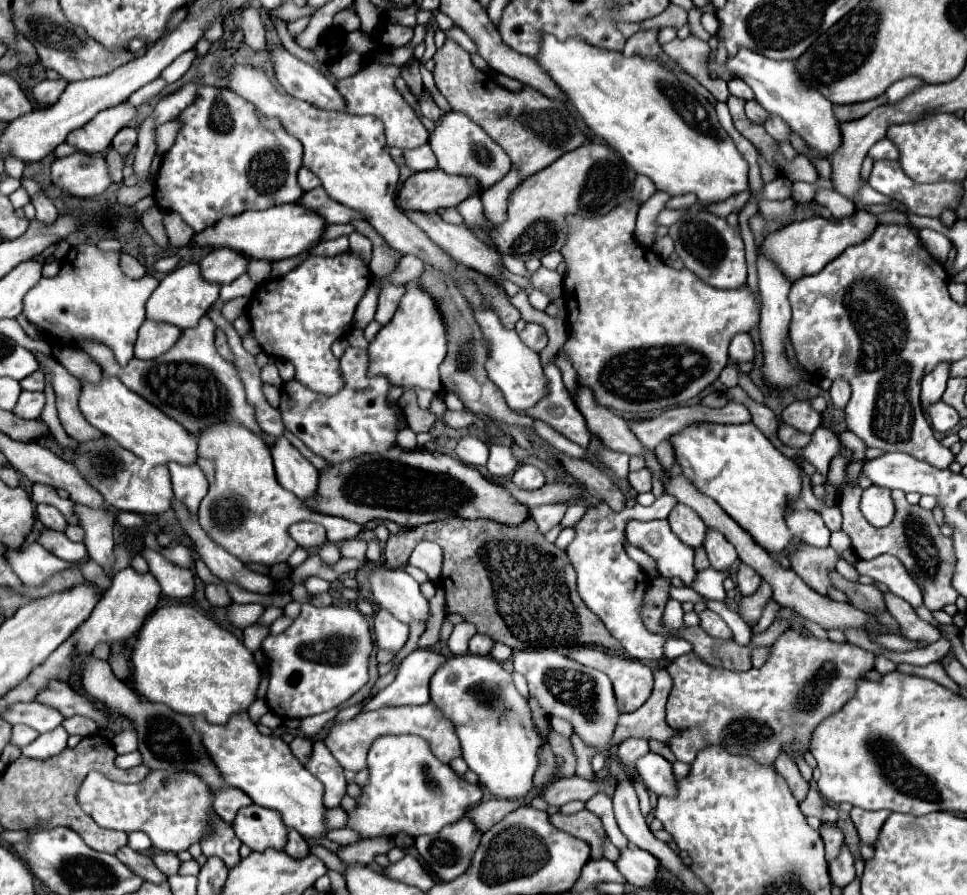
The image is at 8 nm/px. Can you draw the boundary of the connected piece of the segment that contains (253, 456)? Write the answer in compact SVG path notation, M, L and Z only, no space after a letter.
M217 422L197 432L199 462L197 466L209 480L209 492L199 506L199 524L207 536L239 558L243 564L273 566L287 562L297 548L287 528L295 522L319 522L326 530L329 542L355 538L363 526L339 516L327 516L309 510L295 494L285 490L273 470L273 460L267 442L239 422Z

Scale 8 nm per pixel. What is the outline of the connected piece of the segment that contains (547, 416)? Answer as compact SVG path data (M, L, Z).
M555 360L545 364L545 376L549 380L549 394L547 398L543 398L535 410L528 410L527 412L517 412L543 420L547 422L551 428L555 428L559 434L567 436L569 440L581 444L583 448L587 448L591 432L587 430L587 424L583 420L583 416L579 414L575 402L571 400L567 388L563 386L561 380L561 372L555 364Z

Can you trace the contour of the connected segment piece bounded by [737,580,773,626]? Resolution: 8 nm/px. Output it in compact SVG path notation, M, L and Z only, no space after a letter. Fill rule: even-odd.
M763 580L761 586L759 586L759 590L755 594L743 596L741 602L739 602L739 608L737 608L737 614L743 618L743 622L747 622L749 626L755 624L755 622L759 622L765 606L767 606L767 602L771 598L771 594L773 594L771 584Z

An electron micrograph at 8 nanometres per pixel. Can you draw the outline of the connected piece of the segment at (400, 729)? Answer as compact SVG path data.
M433 702L421 704L421 706L393 706L393 708L383 708L383 710L375 710L375 712L367 712L367 714L357 714L353 720L349 722L341 722L335 724L327 738L325 744L331 750L331 754L335 756L335 760L345 768L345 770L353 770L355 774L367 768L367 752L371 748L371 744L387 734L413 734L423 738L429 746L431 752L435 754L435 758L439 758L441 762L449 764L451 760L461 756L461 746L459 740L455 738L455 730L451 726L451 722L447 722L439 710L435 710Z

